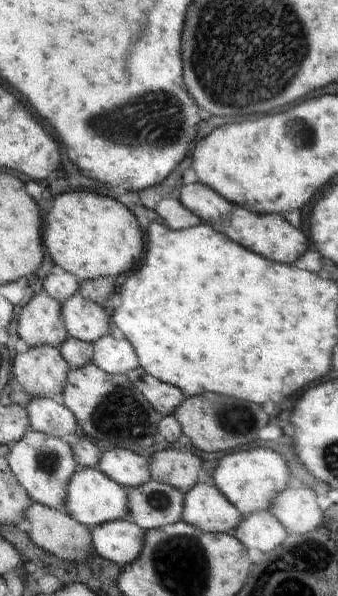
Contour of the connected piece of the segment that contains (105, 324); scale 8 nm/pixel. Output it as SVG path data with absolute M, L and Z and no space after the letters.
M78 292L62 303L62 315L69 336L92 345L109 328L109 316L105 310L85 300Z

